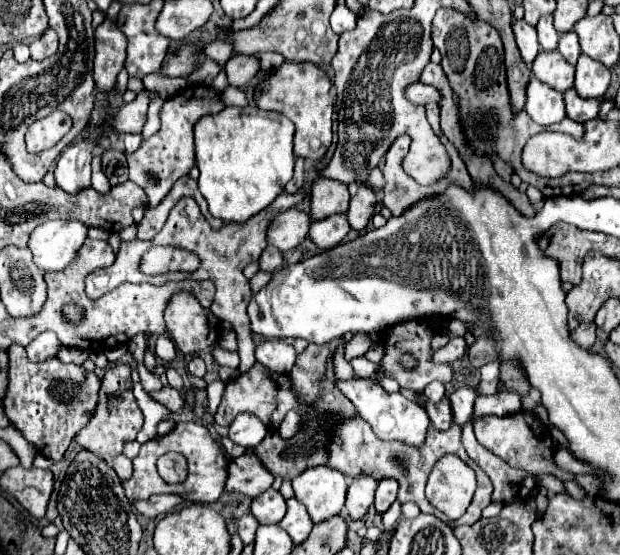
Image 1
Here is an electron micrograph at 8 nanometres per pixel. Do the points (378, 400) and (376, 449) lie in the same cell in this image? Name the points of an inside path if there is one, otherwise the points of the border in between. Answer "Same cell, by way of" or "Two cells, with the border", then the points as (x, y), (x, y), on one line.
Two cells, with the border (356, 415), (361, 416), (363, 420), (366, 420), (371, 425), (377, 438), (384, 441), (405, 442), (406, 445), (416, 449)

